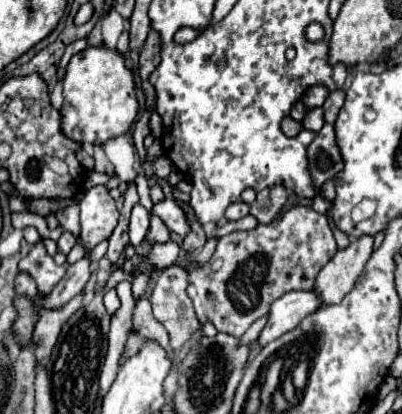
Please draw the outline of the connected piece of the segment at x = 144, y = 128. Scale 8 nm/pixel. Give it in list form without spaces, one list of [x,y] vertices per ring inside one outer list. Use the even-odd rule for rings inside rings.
[[[146,112],[140,116],[140,120],[136,122],[134,126],[134,144],[136,144],[136,150],[138,150],[138,156],[142,162],[146,162],[146,148],[144,148],[144,138],[148,136],[148,120],[150,120],[150,114],[152,112]]]

